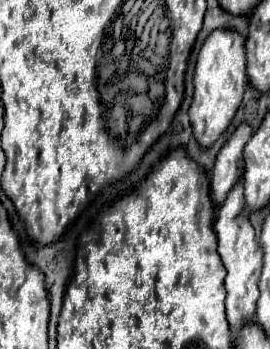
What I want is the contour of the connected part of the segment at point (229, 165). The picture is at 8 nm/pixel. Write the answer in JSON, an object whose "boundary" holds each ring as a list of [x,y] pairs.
{"boundary":[[[244,122],[240,124],[234,134],[228,138],[228,142],[220,148],[216,162],[214,162],[214,172],[212,172],[212,184],[210,184],[210,192],[216,204],[220,204],[228,190],[232,188],[232,184],[242,176],[244,172],[244,158],[242,158],[242,150],[246,146],[246,142],[252,136],[252,128]]]}

